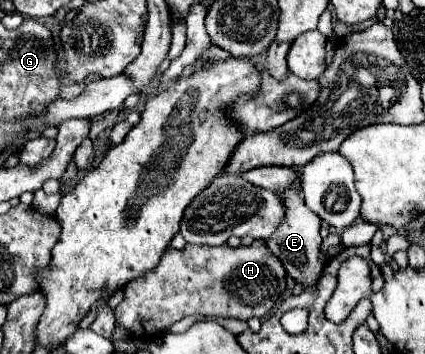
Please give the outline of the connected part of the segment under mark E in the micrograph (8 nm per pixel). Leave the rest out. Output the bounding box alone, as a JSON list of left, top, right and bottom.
[265,183,325,289]

